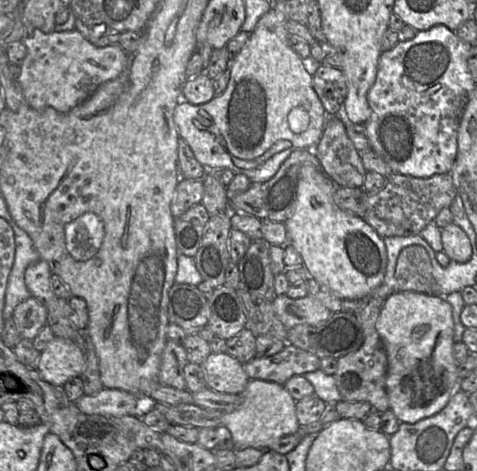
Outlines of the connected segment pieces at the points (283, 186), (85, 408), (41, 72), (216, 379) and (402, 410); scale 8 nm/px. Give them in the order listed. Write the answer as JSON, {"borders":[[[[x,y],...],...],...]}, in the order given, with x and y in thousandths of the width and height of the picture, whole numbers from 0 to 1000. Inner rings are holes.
{"borders":[[[[656,316],[614,321],[566,382],[528,389],[516,406],[482,416],[480,450],[503,450],[530,456],[543,465],[566,465],[595,473],[614,454],[623,418],[625,369],[629,357],[637,350],[673,359],[671,344]]],[[[216,824],[197,839],[176,837],[157,856],[170,875],[187,881],[279,881],[296,887],[327,854],[260,828]]],[[[73,62],[46,85],[57,113],[42,138],[38,176],[63,229],[78,236],[107,227],[140,240],[180,214],[203,187],[245,166],[266,134],[264,110],[245,93],[201,100],[161,64],[103,72]]],[[[442,747],[421,779],[434,822],[449,830],[505,837],[522,809],[512,773],[474,747]]],[[[866,618],[826,622],[799,654],[788,699],[811,754],[807,826],[822,870],[839,896],[872,898],[922,875],[960,824],[960,777],[950,758],[952,684],[948,652],[929,628]]]]}

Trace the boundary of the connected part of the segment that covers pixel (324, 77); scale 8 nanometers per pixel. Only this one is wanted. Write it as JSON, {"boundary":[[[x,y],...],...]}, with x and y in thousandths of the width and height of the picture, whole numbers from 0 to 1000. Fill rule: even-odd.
{"boundary":[[[667,140],[654,163],[656,187],[690,248],[715,242],[727,197],[723,163],[715,146]]]}

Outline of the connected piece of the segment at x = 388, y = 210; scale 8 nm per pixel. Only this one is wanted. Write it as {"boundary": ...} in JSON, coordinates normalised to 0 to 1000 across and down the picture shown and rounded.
{"boundary":[[[945,367],[914,369],[899,378],[822,369],[795,408],[769,412],[761,465],[801,505],[878,499],[929,442],[941,442],[958,414]]]}

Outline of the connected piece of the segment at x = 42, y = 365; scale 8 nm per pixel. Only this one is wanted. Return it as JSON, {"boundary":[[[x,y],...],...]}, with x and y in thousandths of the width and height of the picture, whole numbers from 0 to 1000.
{"boundary":[[[115,713],[86,745],[78,786],[96,811],[132,820],[145,805],[168,798],[176,779],[172,737],[149,720]]]}

